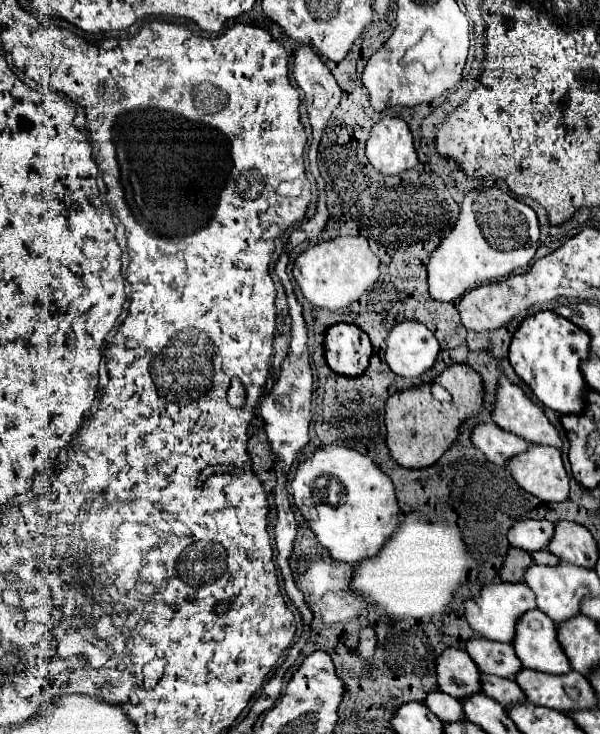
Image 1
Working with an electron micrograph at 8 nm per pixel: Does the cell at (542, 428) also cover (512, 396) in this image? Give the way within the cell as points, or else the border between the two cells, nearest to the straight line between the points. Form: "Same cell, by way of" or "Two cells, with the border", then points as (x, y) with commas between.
Same cell, by way of (524, 414)

